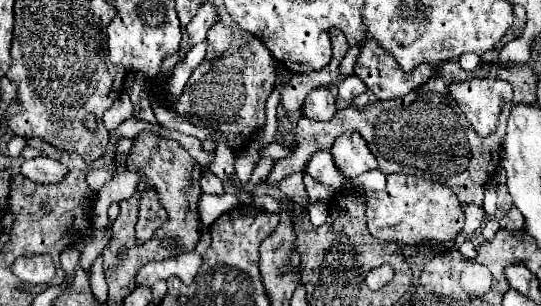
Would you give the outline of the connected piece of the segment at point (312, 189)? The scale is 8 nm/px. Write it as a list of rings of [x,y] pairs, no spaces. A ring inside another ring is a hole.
[[[303,172],[303,180],[305,180],[305,188],[307,188],[307,194],[309,194],[309,200],[311,200],[311,202],[317,202],[317,200],[329,202],[329,200],[331,200],[333,188],[329,188],[329,186],[325,186],[325,184],[319,184],[319,182],[313,180],[311,176],[307,176],[307,172]]]

